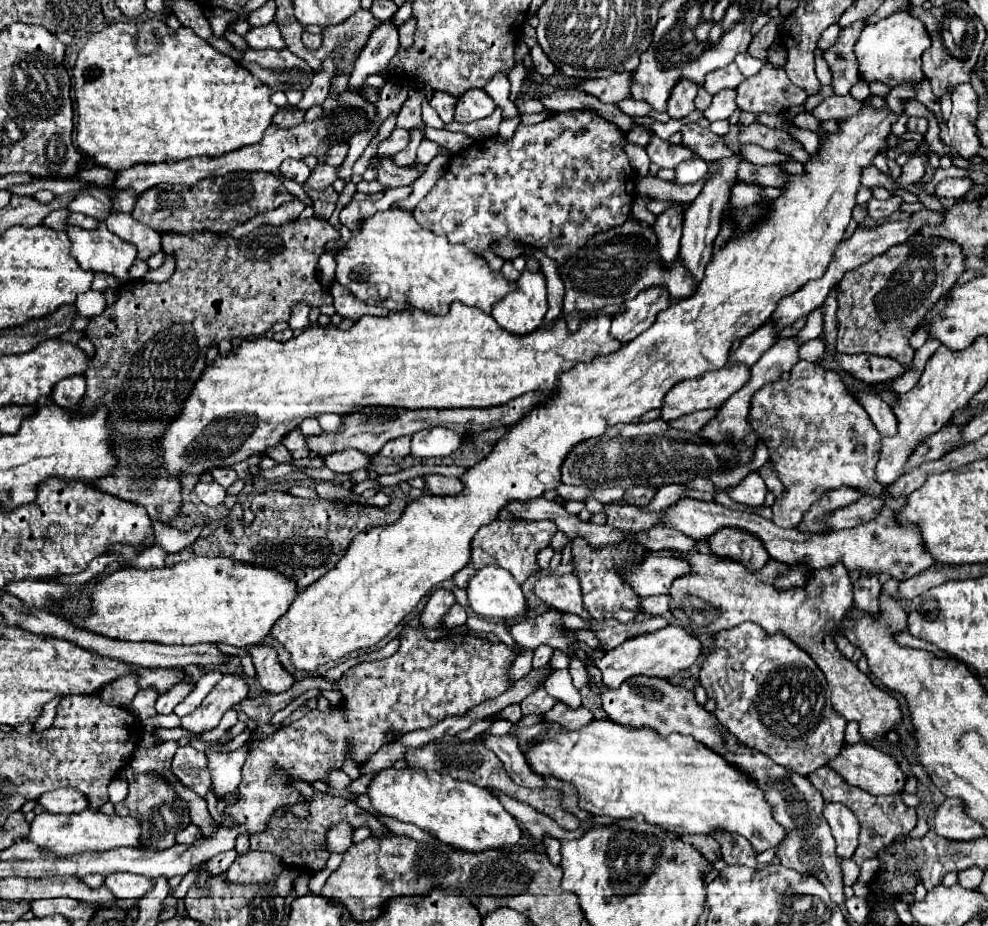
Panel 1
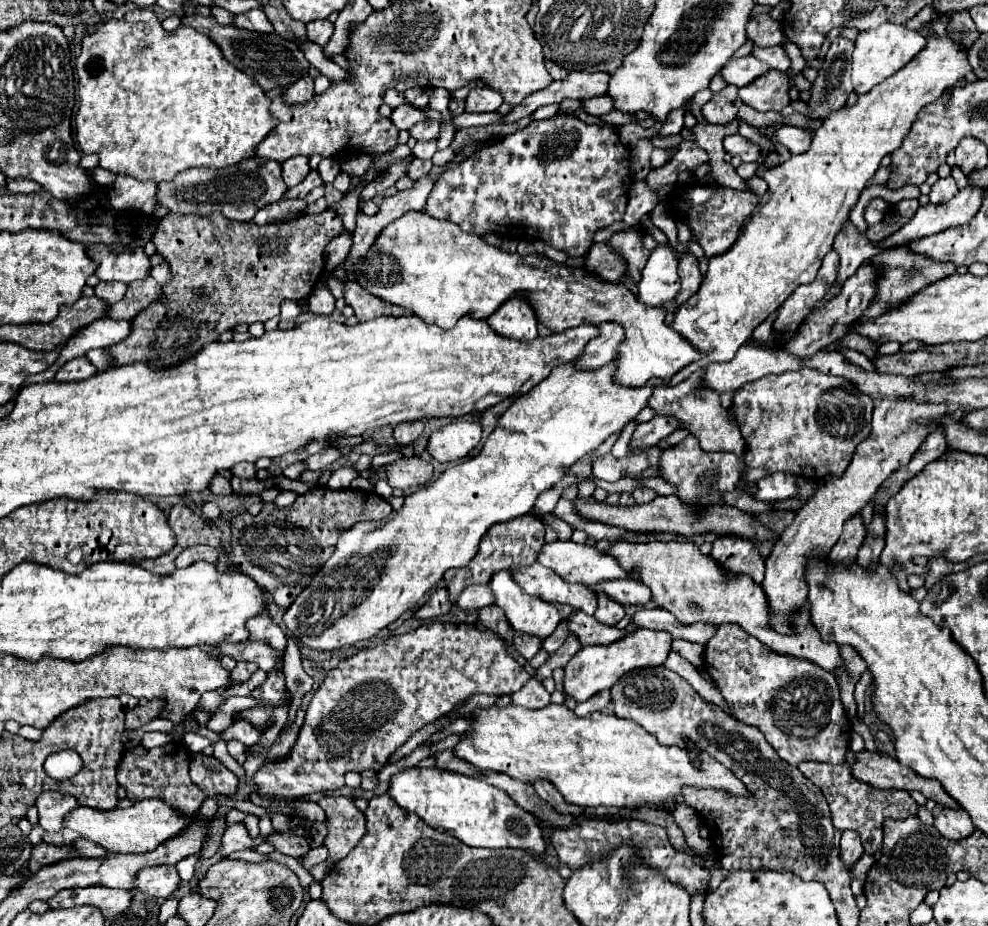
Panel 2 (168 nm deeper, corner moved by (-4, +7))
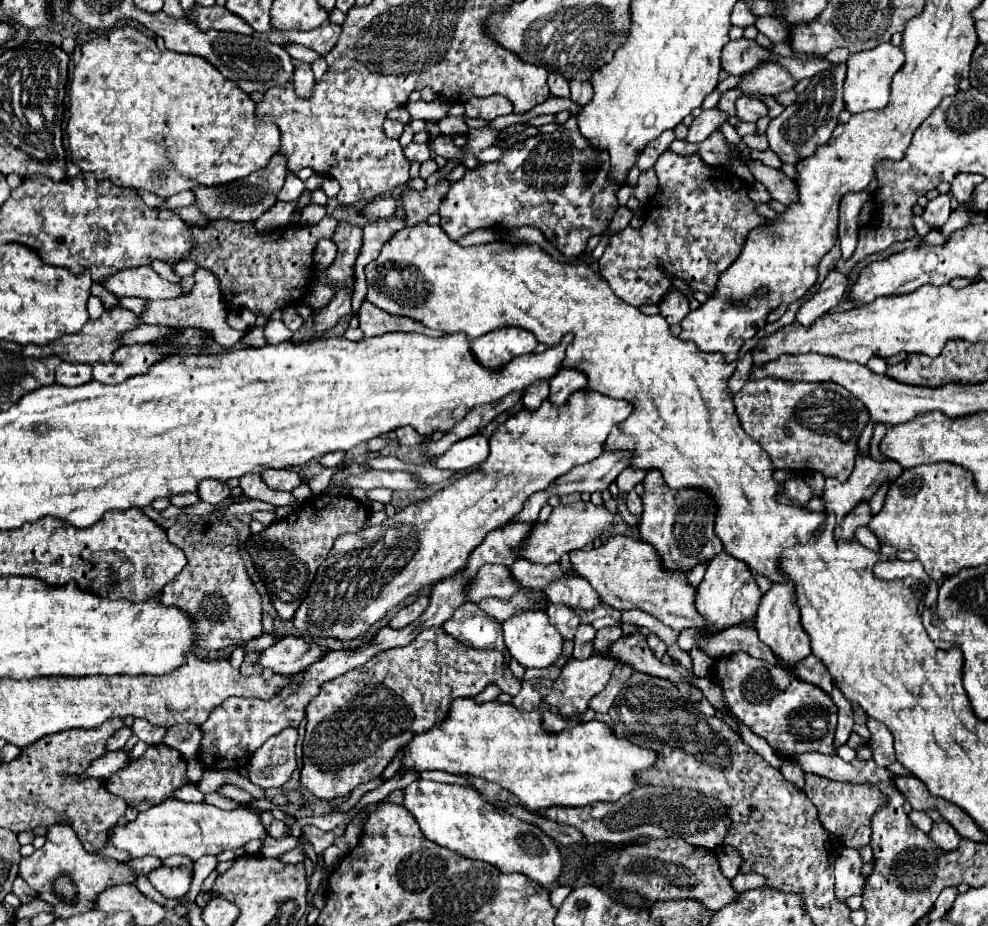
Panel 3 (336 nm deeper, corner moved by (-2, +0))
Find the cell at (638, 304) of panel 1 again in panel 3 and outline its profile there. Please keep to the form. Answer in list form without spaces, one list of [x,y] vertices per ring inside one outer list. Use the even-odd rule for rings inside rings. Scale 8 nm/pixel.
[[[560,369],[556,377],[552,377],[550,381],[550,397],[548,401],[556,407],[564,405],[568,401],[568,397],[574,391],[584,389],[586,385],[586,377],[584,373],[576,373],[576,369]]]

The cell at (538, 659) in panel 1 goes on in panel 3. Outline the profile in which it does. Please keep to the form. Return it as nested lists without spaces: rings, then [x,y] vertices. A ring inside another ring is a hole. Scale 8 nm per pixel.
[[[550,603],[550,607],[546,607],[546,615],[550,617],[550,623],[560,631],[564,639],[574,639],[576,629],[580,625],[580,617],[572,607]]]

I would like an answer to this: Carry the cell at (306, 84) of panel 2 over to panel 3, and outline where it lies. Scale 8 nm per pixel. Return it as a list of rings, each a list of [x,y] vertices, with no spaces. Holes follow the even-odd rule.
[[[298,63],[294,69],[294,85],[296,85],[296,93],[300,93],[300,97],[308,97],[308,93],[312,91],[314,85],[314,75],[310,69],[310,63]]]

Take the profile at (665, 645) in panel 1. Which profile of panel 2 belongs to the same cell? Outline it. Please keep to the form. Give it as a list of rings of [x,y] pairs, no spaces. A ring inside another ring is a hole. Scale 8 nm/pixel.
[[[644,628],[630,632],[628,636],[620,638],[618,642],[612,642],[610,646],[586,646],[564,668],[566,670],[564,690],[574,690],[570,694],[574,694],[578,702],[584,702],[602,690],[610,690],[626,672],[634,668],[662,666],[670,650],[672,650],[670,632],[654,632],[654,630],[644,630]]]

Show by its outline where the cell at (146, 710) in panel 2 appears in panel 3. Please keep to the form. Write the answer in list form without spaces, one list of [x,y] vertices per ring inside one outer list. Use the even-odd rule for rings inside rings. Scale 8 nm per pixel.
[[[122,727],[118,729],[110,739],[108,739],[108,745],[106,745],[106,751],[120,751],[124,747],[124,743],[128,741],[128,737],[132,735],[132,731],[128,727]]]

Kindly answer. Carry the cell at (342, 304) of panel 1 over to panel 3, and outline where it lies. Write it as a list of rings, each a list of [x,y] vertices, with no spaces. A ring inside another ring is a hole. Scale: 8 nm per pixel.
[[[364,301],[358,313],[360,319],[360,329],[364,331],[366,337],[378,337],[384,333],[392,333],[392,331],[404,331],[404,333],[422,333],[428,337],[442,337],[444,333],[440,331],[432,331],[424,325],[420,325],[418,321],[412,321],[408,317],[396,317],[396,315],[388,315],[386,311],[374,307],[372,303]]]

